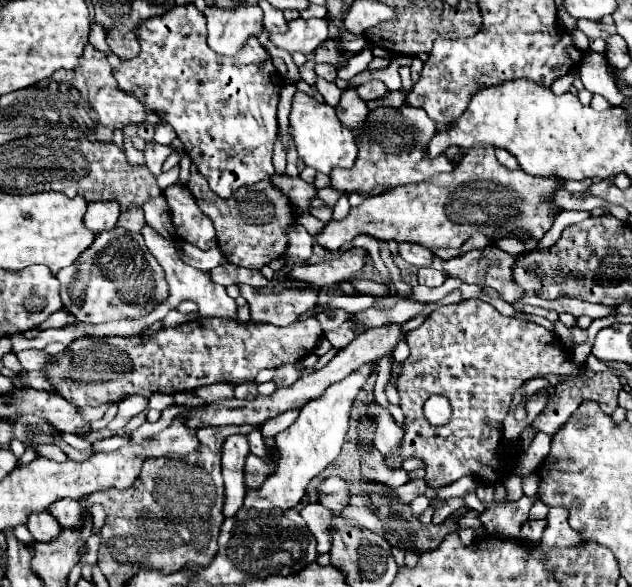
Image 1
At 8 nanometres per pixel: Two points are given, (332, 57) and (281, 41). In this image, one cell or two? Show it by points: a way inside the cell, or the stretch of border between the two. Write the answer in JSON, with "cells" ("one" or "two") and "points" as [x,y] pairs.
{"cells":"two","points":[[312,56],[314,51],[327,41],[328,37]]}

